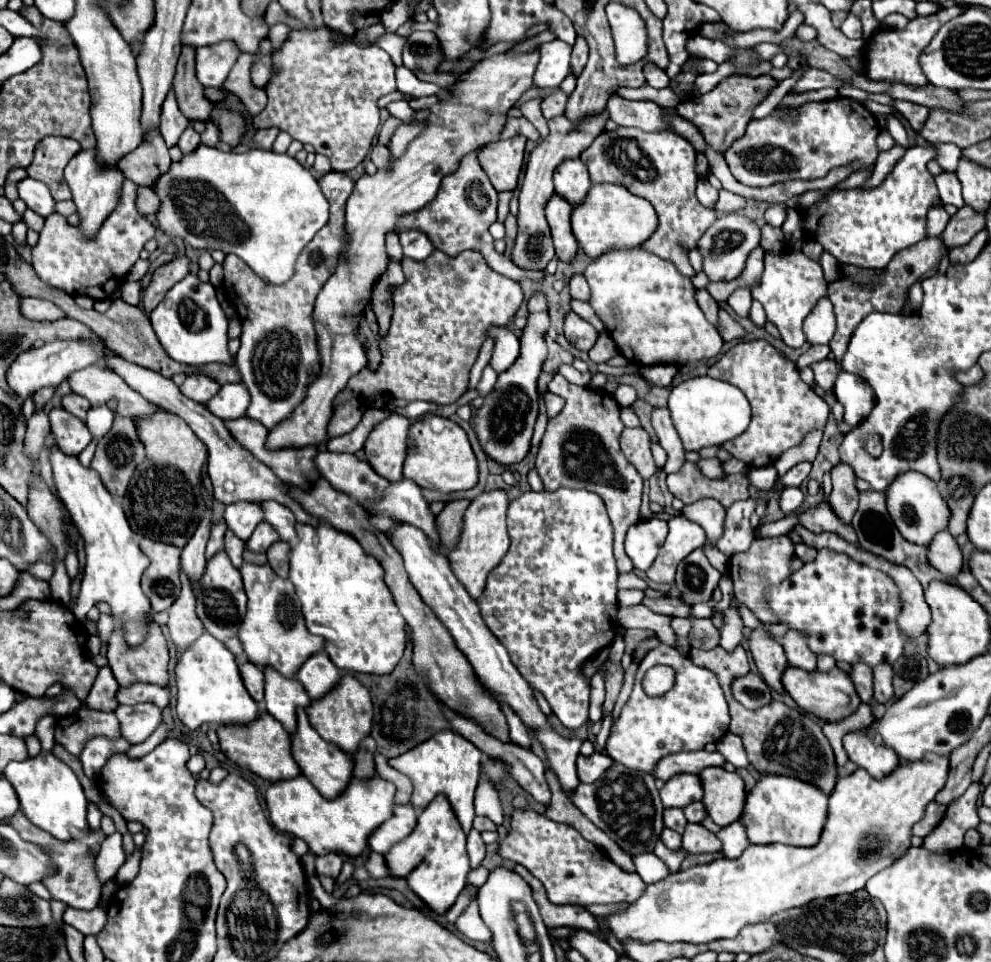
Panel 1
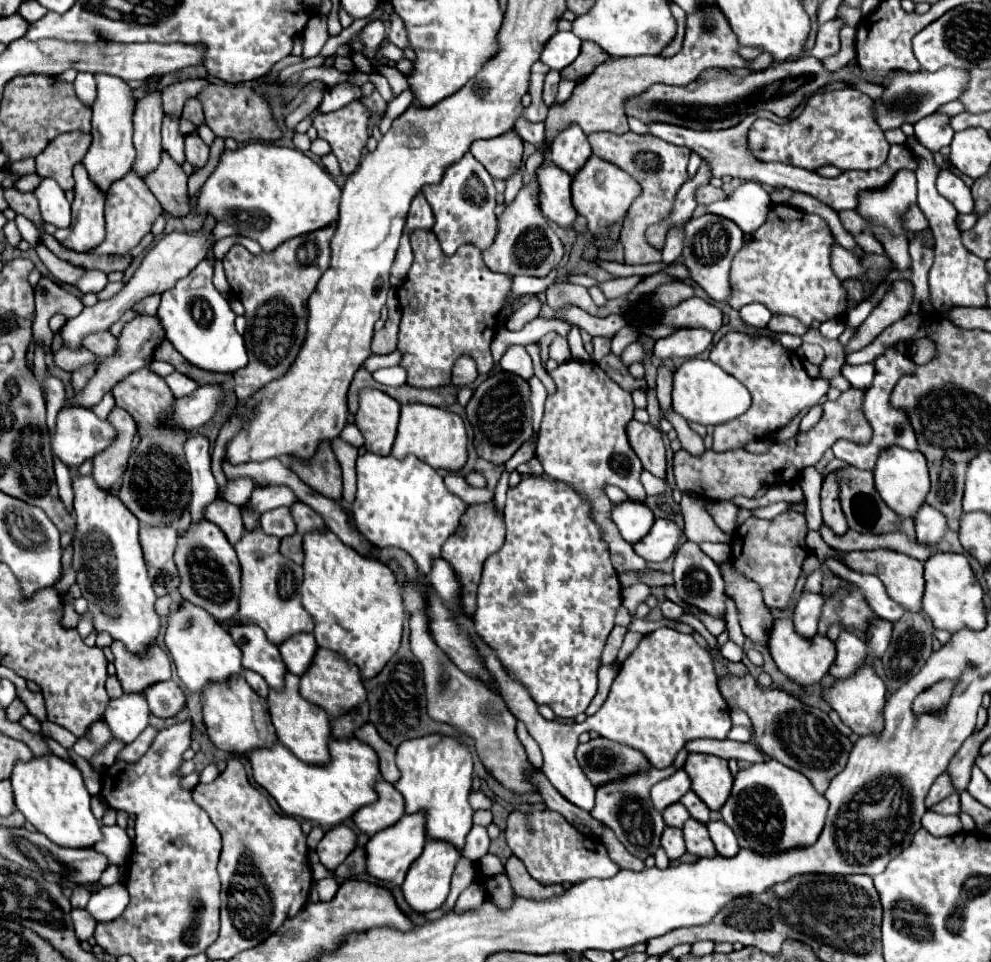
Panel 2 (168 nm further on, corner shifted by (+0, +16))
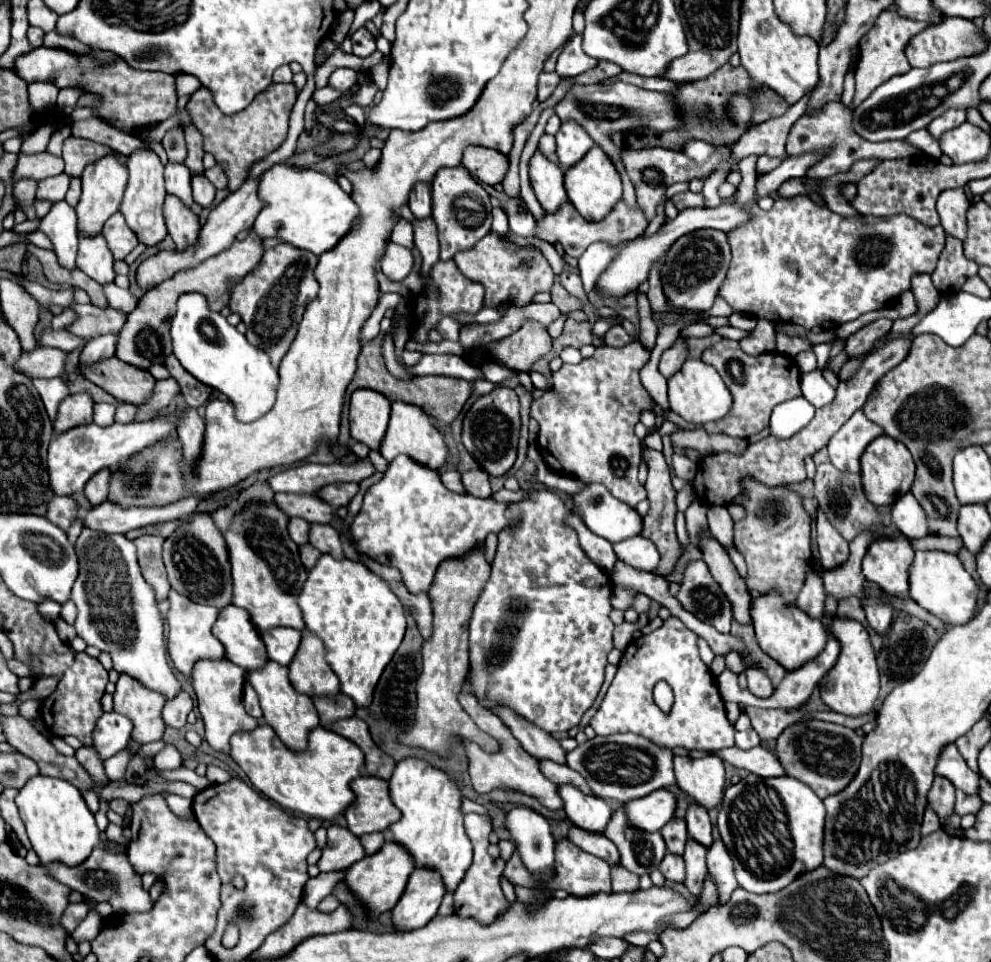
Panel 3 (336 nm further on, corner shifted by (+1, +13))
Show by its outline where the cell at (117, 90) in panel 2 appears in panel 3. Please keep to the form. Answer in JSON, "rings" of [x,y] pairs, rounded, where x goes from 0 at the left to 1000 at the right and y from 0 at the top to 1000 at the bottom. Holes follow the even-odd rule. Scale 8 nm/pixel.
{"rings":[[[107,161],[101,167],[89,172],[83,180],[83,205],[77,213],[79,223],[79,244],[81,246],[97,246],[103,242],[105,232],[119,219],[123,211],[123,203],[129,188],[129,174],[123,172],[117,161]]]}

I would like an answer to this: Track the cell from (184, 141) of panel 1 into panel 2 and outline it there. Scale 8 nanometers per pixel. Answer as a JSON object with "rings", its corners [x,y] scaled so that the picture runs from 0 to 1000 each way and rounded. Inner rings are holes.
{"rings":[[[193,137],[187,141],[187,164],[189,168],[193,168],[193,173],[207,173],[209,164],[211,164],[211,152],[203,146],[203,141],[199,137]]]}

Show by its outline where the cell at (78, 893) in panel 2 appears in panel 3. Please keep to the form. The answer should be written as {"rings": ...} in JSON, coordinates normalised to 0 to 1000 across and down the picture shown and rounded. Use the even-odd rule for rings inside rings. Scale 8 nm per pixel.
{"rings":[[[73,939],[73,941],[65,947],[65,951],[63,951],[63,955],[61,955],[61,962],[67,966],[67,970],[73,970],[73,968],[79,964],[79,959],[85,955],[85,951],[87,951],[89,947],[91,947],[91,945],[89,945],[87,939]]]}

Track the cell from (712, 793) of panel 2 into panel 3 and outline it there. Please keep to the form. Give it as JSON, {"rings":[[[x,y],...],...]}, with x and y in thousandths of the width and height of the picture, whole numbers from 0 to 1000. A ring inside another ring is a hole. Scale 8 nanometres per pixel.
{"rings":[[[723,785],[698,789],[698,787],[680,787],[680,806],[688,822],[706,833],[708,839],[720,841],[729,833],[733,806],[731,793]]]}

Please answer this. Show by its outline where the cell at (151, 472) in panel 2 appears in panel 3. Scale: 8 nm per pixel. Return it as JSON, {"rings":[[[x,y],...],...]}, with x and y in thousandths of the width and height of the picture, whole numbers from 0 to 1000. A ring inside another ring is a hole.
{"rings":[[[115,371],[95,379],[83,379],[79,386],[117,415],[135,421],[145,419],[157,398],[157,394],[147,384],[139,384]]]}

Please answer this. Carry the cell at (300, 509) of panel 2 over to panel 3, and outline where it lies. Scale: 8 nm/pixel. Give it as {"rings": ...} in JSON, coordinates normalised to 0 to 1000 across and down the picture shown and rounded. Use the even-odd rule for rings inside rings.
{"rings":[[[315,546],[313,550],[313,564],[323,573],[339,579],[341,583],[347,581],[347,573],[343,567],[341,552],[335,550],[333,546]]]}

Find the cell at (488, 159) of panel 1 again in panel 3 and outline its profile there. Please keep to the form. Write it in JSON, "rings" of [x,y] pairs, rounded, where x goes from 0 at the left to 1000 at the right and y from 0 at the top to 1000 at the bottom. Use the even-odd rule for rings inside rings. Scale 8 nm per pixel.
{"rings":[[[470,153],[466,172],[474,180],[482,182],[482,186],[490,192],[505,190],[513,178],[513,165],[505,157],[490,153]]]}

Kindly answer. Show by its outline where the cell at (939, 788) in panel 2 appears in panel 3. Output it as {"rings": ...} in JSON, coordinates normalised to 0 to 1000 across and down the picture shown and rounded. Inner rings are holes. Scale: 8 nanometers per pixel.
{"rings":[[[936,839],[934,841],[934,847],[932,847],[932,856],[930,856],[930,870],[932,868],[938,868],[942,864],[949,862],[949,856],[947,856],[947,847]]]}

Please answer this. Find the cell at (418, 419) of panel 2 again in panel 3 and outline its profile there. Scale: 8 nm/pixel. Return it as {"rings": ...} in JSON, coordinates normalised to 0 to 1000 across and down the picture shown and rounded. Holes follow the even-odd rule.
{"rings":[[[406,417],[396,419],[392,446],[390,446],[390,452],[387,452],[381,469],[392,479],[396,479],[400,473],[412,473],[414,477],[420,477],[424,483],[430,483],[434,488],[444,488],[452,477],[452,465],[448,460],[448,454],[434,440],[432,431],[424,423],[414,421],[414,419],[406,419]]]}

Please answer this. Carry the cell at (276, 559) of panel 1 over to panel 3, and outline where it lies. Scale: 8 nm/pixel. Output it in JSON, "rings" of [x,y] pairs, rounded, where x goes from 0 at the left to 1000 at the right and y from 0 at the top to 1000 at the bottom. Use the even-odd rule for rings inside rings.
{"rings":[[[305,567],[305,569],[303,569],[303,581],[305,581],[305,585],[307,585],[307,589],[309,589],[311,594],[319,587],[319,581],[321,581],[323,577],[325,577],[325,575],[319,573],[315,567]]]}

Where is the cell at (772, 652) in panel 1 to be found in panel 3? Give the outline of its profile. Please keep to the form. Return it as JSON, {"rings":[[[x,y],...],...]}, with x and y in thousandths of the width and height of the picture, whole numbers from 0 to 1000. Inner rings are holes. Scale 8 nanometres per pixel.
{"rings":[[[712,550],[706,554],[704,571],[710,577],[710,585],[714,587],[720,604],[729,610],[731,619],[739,627],[741,643],[747,648],[757,648],[757,616],[753,612],[753,604],[747,602],[741,585],[737,583],[733,571],[725,564],[725,560]]]}

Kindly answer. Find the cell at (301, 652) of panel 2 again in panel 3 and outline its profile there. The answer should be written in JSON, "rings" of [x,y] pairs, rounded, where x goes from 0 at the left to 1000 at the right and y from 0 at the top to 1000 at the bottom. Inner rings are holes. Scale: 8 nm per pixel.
{"rings":[[[279,652],[279,656],[266,656],[266,658],[262,658],[262,662],[266,664],[270,685],[291,691],[295,687],[295,683],[299,681],[305,660],[303,660],[303,656]]]}

